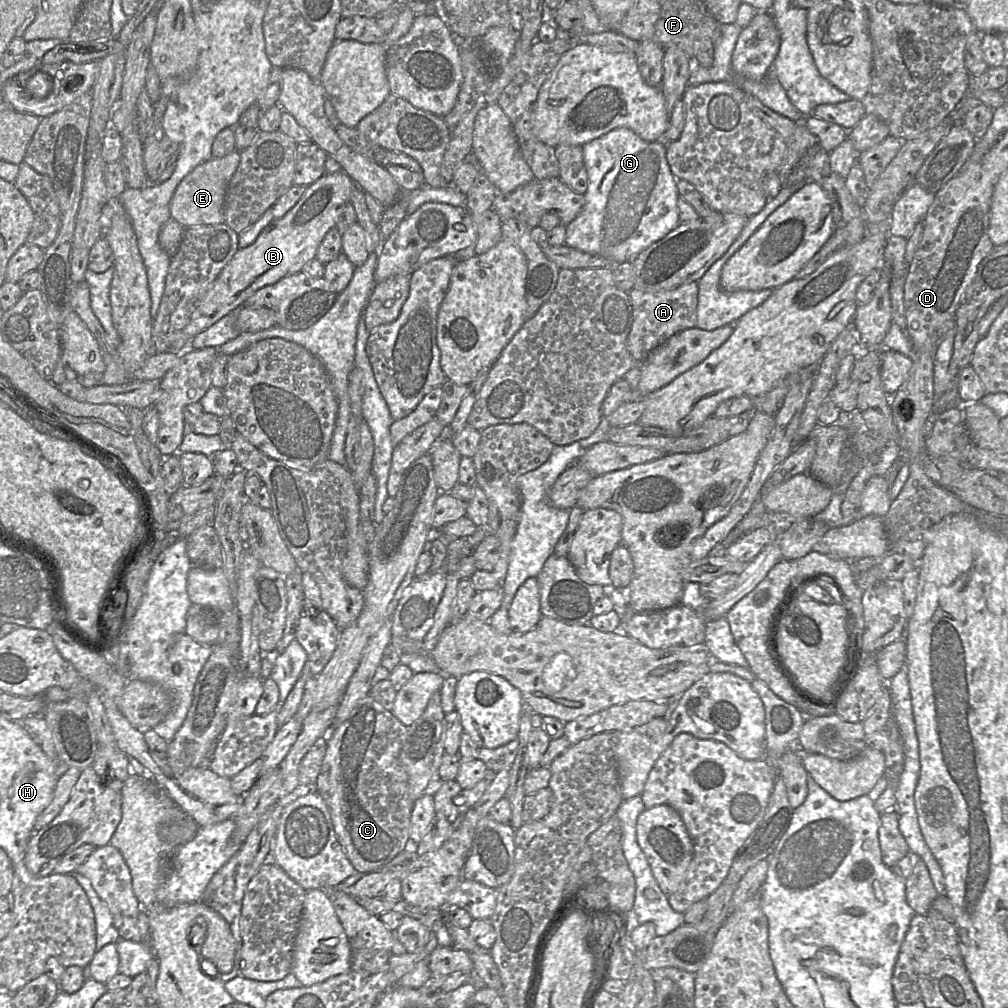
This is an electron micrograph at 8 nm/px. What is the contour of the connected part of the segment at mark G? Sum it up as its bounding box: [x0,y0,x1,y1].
[565,128,679,265]

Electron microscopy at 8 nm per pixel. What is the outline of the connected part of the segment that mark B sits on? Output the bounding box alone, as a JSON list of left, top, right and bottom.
[183,170,355,342]

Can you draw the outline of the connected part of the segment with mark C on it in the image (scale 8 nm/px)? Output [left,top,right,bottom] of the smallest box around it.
[315,694,415,874]

